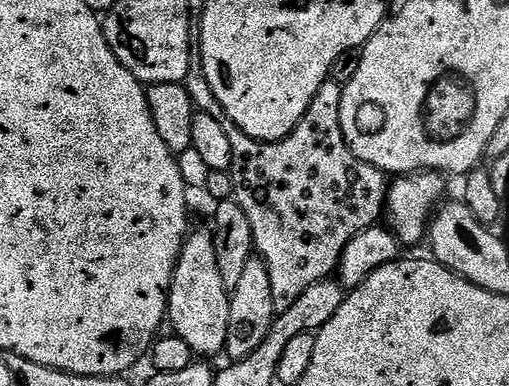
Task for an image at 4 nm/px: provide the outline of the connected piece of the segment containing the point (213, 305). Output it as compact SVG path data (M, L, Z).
M191 232L182 244L182 254L178 256L178 266L168 290L168 321L174 324L173 336L184 339L199 358L211 359L226 348L229 314L230 290L224 287L220 267L216 267L213 232Z

